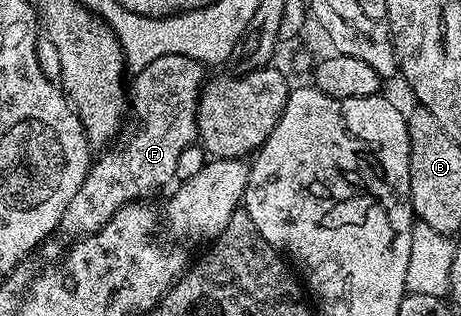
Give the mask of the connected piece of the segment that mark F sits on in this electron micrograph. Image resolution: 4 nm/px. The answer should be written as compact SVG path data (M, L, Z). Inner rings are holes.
M161 55L161 59L153 59L149 67L145 67L140 73L134 74L133 80L129 85L129 109L135 113L135 130L127 137L123 149L111 149L107 147L103 153L94 158L91 168L88 169L81 187L77 187L77 195L69 199L69 207L65 207L65 215L59 221L61 233L67 239L78 239L86 237L89 233L95 233L117 211L121 211L126 205L133 201L143 201L151 199L158 189L163 189L167 184L175 181L177 171L177 159L185 147L196 144L199 128L197 127L197 115L199 114L199 95L205 84L205 66L197 59L189 59L189 55Z

